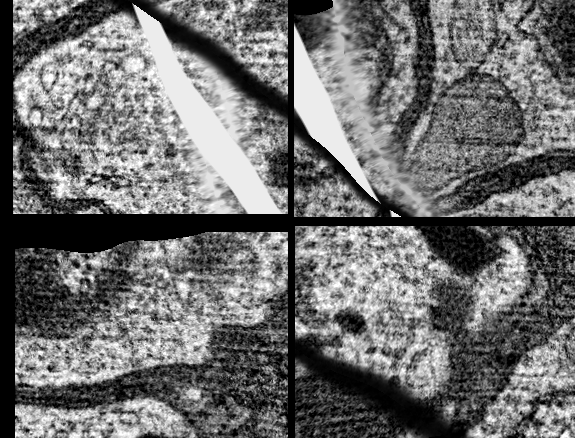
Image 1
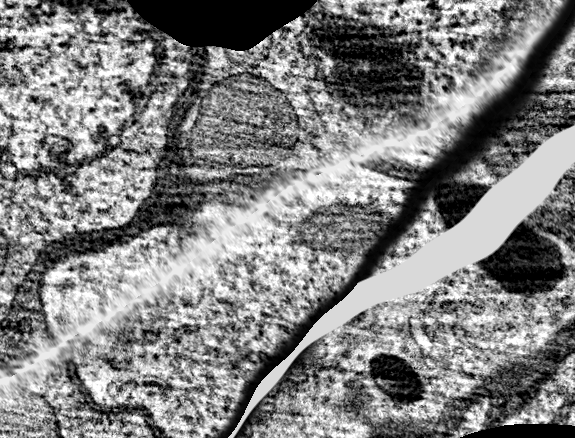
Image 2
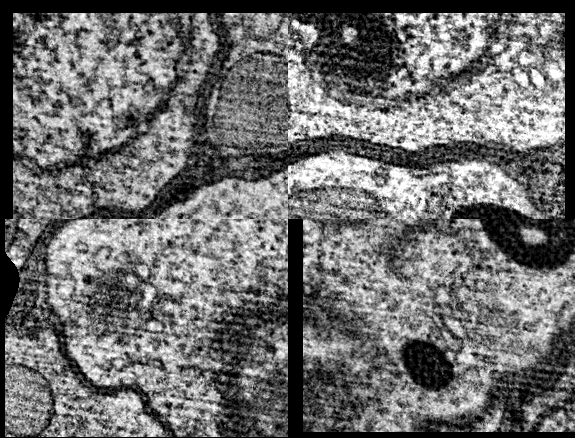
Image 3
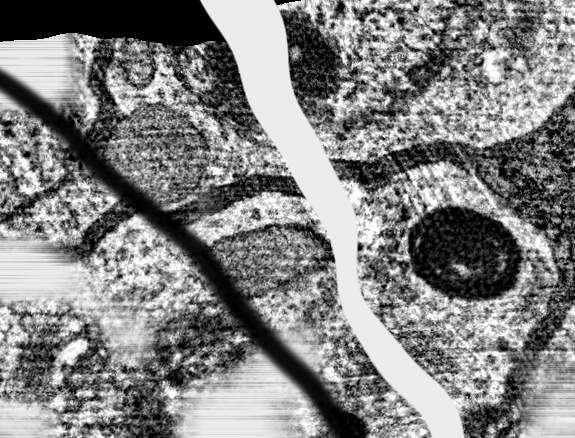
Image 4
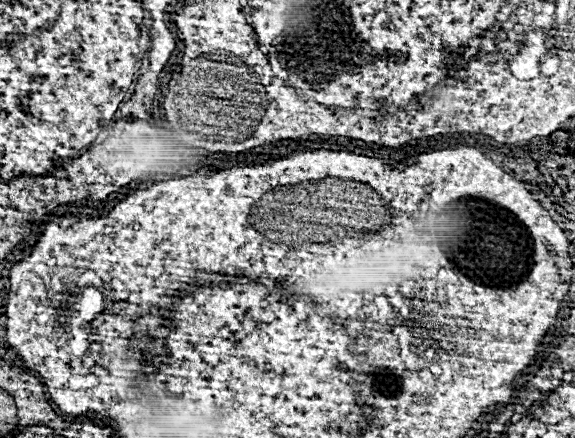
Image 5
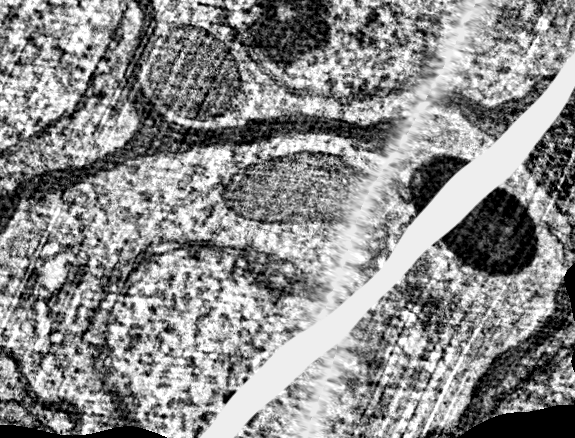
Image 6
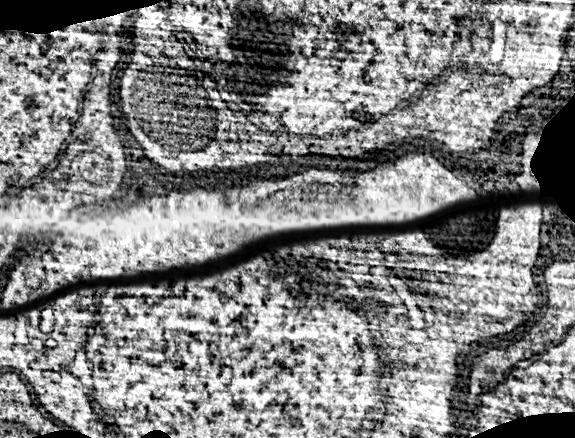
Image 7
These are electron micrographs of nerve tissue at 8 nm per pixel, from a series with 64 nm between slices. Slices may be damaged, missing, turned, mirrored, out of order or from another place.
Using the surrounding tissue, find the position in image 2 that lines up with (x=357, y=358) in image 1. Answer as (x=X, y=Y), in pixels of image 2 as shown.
(x=396, y=331)

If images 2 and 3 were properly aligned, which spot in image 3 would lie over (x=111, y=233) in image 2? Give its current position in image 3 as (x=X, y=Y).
(x=128, y=217)

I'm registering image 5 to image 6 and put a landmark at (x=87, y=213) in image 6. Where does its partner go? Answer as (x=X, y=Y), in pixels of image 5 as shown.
(x=119, y=237)

